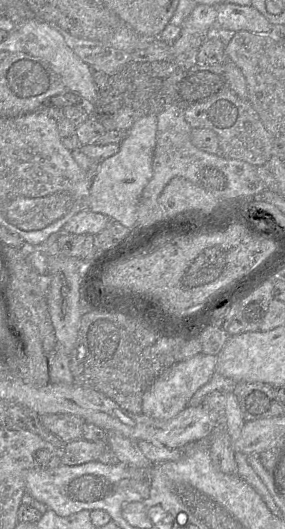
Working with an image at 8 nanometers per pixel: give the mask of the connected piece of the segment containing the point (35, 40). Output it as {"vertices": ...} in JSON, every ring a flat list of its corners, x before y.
{"vertices":[[30,19,19,24,17,30,23,42,24,52,49,63,63,79,67,90,81,96,84,104,90,106,96,102,98,90,93,80,93,70,73,52,56,30,51,28,48,23,38,19]]}

